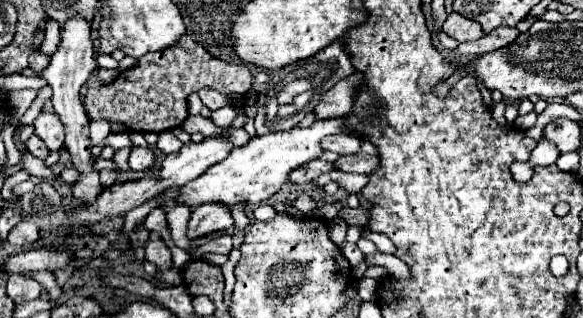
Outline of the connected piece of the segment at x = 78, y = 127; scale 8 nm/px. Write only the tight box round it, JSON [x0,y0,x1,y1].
[41,16,103,204]

